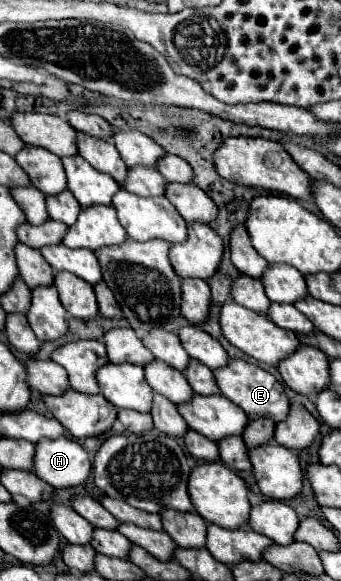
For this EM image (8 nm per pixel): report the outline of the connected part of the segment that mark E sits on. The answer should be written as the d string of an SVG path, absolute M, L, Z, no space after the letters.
M229 359L225 367L215 369L213 377L217 379L217 387L221 391L221 395L225 395L229 401L233 401L235 405L239 405L247 417L257 419L257 417L269 417L273 421L283 421L289 413L289 399L283 391L283 385L267 371L263 371L261 367L247 363L243 359Z

